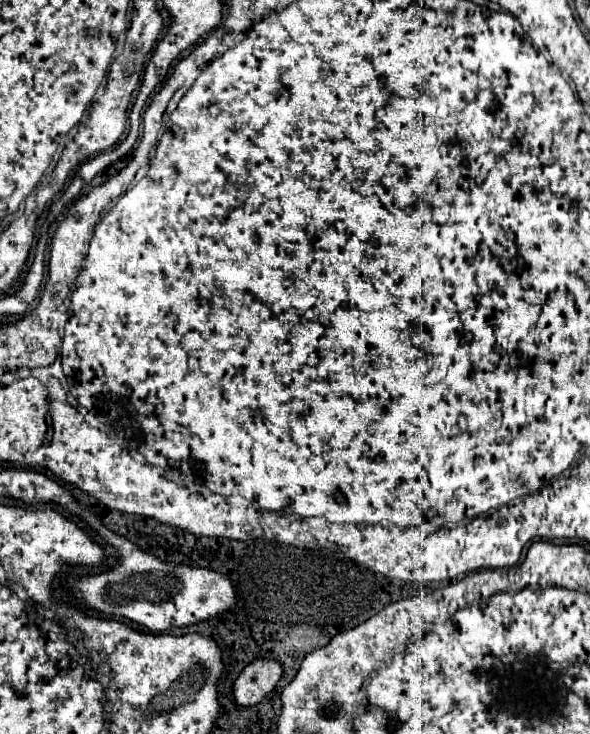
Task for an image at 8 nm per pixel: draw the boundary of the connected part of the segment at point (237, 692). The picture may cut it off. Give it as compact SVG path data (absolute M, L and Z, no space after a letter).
M261 657L251 661L235 681L233 687L235 701L243 707L259 703L269 691L273 691L281 675L283 675L283 667L277 659Z

